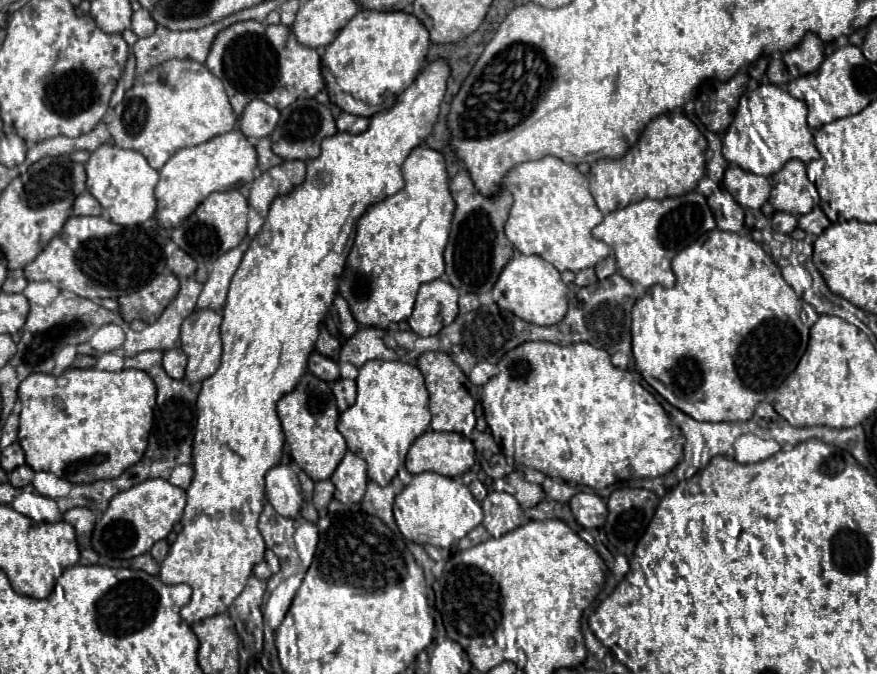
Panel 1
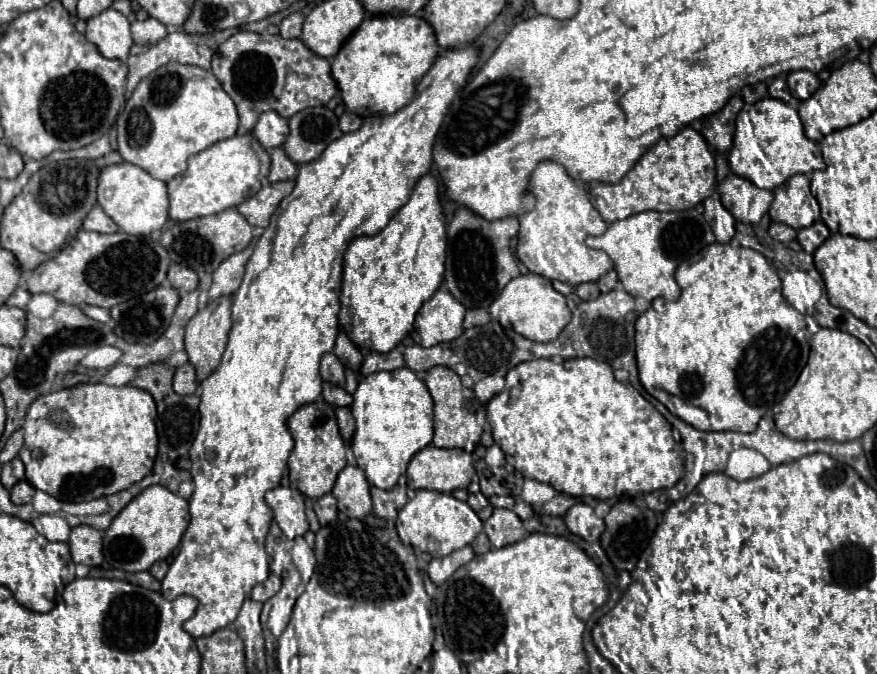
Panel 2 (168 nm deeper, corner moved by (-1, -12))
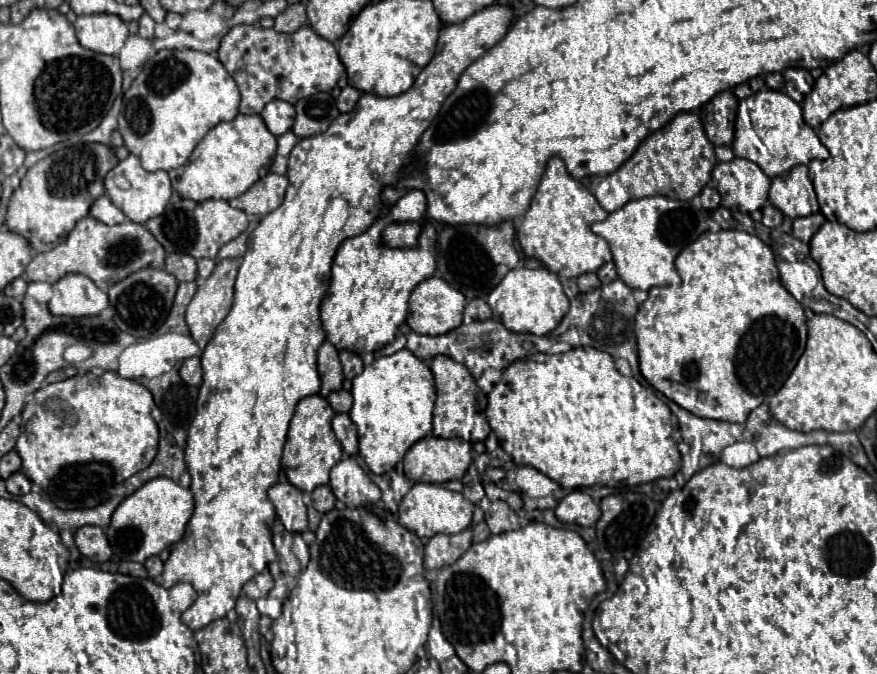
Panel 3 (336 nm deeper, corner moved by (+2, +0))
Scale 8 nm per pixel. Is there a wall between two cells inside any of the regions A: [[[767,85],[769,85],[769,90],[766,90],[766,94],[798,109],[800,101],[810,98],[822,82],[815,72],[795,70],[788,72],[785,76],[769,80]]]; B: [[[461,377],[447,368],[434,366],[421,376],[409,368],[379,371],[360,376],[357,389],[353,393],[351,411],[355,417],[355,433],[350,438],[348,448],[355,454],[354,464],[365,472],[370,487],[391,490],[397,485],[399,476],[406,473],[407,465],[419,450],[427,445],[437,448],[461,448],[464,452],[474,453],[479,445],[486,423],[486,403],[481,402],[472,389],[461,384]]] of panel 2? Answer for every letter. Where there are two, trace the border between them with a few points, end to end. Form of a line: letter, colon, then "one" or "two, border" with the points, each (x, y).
A: two, border (785, 76), (788, 90), (800, 100)
B: two, border (422, 377), (433, 402), (432, 444)

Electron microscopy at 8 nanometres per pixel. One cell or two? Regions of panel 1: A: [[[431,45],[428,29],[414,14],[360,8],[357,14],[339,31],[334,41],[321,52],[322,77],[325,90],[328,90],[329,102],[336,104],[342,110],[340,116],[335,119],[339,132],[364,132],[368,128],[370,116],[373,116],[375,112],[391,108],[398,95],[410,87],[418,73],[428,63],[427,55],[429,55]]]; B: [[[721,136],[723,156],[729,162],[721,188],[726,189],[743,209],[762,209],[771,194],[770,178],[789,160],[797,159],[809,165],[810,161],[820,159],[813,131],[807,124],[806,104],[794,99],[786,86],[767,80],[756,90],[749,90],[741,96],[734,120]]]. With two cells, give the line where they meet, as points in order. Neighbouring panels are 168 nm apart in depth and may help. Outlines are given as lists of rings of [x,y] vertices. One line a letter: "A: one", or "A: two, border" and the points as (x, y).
A: two, border (342, 111), (364, 115), (368, 119)
B: two, border (729, 163), (735, 163), (747, 171), (769, 178)

